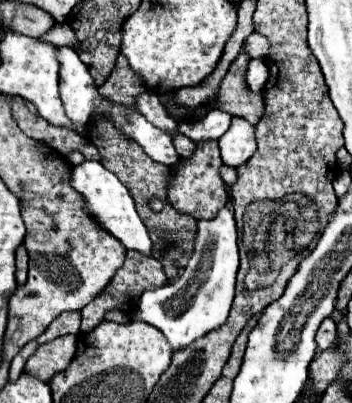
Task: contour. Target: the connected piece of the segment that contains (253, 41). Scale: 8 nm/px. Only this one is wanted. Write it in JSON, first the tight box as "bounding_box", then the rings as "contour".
{"bounding_box":[244,32,270,58],"contour":[[[258,32],[250,34],[244,42],[244,50],[252,56],[252,58],[266,58],[270,52],[270,42],[266,36],[260,36]]]}

